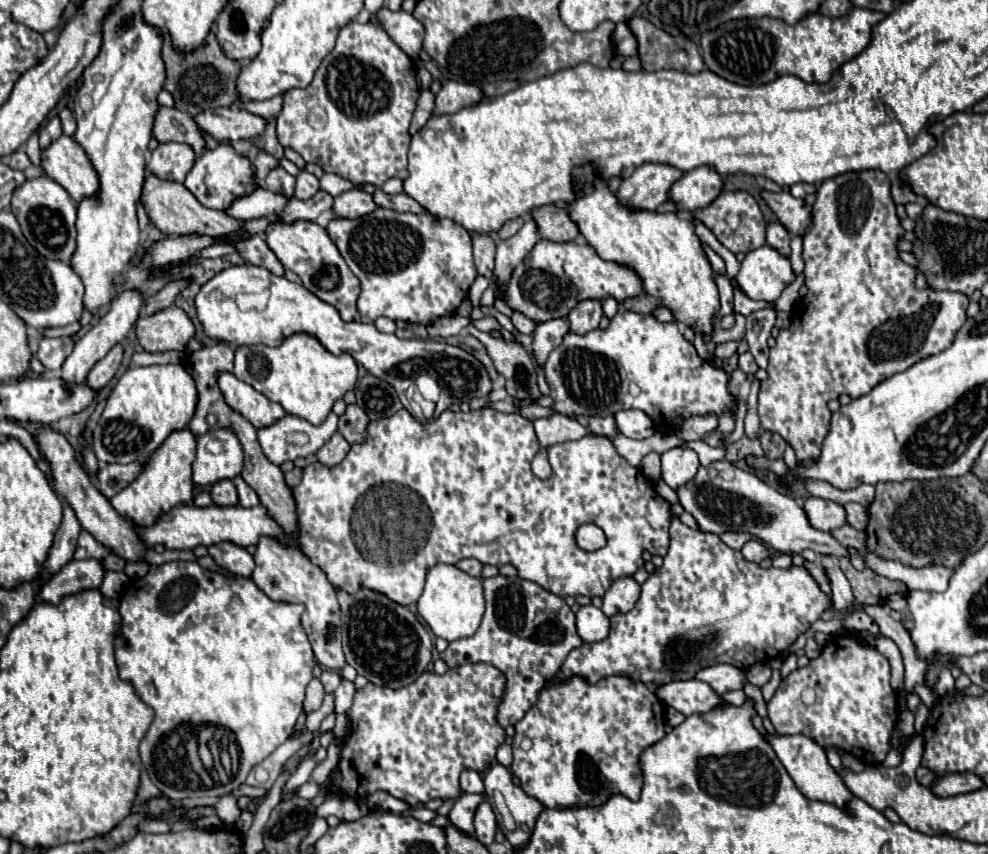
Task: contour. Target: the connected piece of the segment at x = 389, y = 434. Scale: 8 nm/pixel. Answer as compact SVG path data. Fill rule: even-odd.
M482 408L482 410L470 410L470 412L450 412L444 410L438 418L426 420L426 422L418 422L408 410L398 410L394 416L390 418L382 418L376 422L370 422L368 426L368 434L366 434L366 442L362 444L352 444L348 456L334 468L326 468L320 462L312 462L304 468L302 474L302 482L298 486L292 488L294 500L296 500L296 514L298 514L298 532L296 536L286 534L284 528L266 512L266 508L260 504L256 508L242 508L242 506L208 506L208 508L198 508L198 506L176 506L172 508L168 514L160 516L158 522L150 528L136 528L146 546L156 546L156 544L164 544L166 548L174 548L174 550L194 550L196 546L212 546L212 544L220 544L220 542L232 542L236 546L248 548L248 546L256 546L260 536L270 536L278 542L282 542L284 546L296 546L300 548L300 552L316 566L320 566L330 584L338 590L344 590L348 594L356 594L356 590L360 588L368 588L368 590L376 590L378 594L384 594L386 598L390 598L396 604L408 606L418 602L422 590L424 590L424 578L428 574L428 570L436 564L456 564L462 558L476 558L482 564L492 564L492 566L502 566L502 564L512 564L518 570L520 578L526 578L538 586L542 586L544 590L566 598L566 596L604 596L608 586L612 586L612 582L616 578L626 578L626 576L634 576L638 568L642 568L642 552L648 550L652 556L664 556L668 552L668 528L670 528L670 520L674 518L670 512L670 502L664 500L654 484L642 474L640 468L630 466L614 448L614 444L608 438L598 438L598 436L584 436L580 440L572 440L572 442L562 442L562 444L554 444L548 448L548 460L552 466L552 474L546 480L540 480L538 476L532 474L530 470L530 462L534 458L534 454L538 452L538 438L534 434L534 426L530 420L522 418L520 414L502 414L496 412L492 408ZM582 524L594 524L598 526L604 534L606 534L606 546L596 550L596 552L586 552L576 544L576 530Z

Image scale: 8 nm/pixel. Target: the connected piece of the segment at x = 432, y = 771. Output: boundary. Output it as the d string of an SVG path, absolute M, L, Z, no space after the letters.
M464 664L464 666L456 666L456 670L450 668L446 674L436 674L432 670L426 670L424 674L420 674L420 678L416 678L416 682L412 682L408 686L402 686L400 690L392 690L392 688L386 688L386 686L372 686L372 682L368 682L364 688L356 690L356 694L354 694L354 704L348 710L348 718L352 722L352 732L344 738L342 752L340 752L340 758L338 758L338 766L330 772L330 778L324 784L320 784L320 788L328 786L332 794L344 794L344 796L348 796L352 800L364 800L368 794L374 794L376 790L382 790L382 792L392 794L394 798L400 798L400 800L408 802L410 806L426 804L432 798L442 798L442 800L456 798L458 796L460 772L462 770L486 772L488 766L492 766L492 762L496 760L498 746L506 738L504 728L496 722L498 706L500 706L500 702L504 698L504 686L506 686L504 674L500 674L500 670L496 670L496 666L492 666L492 664Z

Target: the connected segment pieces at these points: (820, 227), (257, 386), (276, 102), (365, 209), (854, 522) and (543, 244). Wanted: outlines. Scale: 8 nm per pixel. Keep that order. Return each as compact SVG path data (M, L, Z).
M846 172L820 184L812 206L812 228L804 236L802 250L808 294L794 306L792 324L780 330L774 348L770 348L768 378L762 382L758 394L762 430L780 434L794 448L798 460L810 460L820 454L832 418L828 400L840 394L860 398L860 394L868 394L884 378L946 350L954 342L958 328L966 322L966 294L916 288L916 268L908 266L898 254L902 234L904 228L896 216L896 206L890 198L890 180L884 172Z
M294 334L282 342L278 348L270 346L240 346L234 358L234 372L246 384L252 384L254 390L278 402L288 414L308 420L310 424L322 424L330 414L336 400L342 400L344 394L356 388L358 366L352 356L330 354L316 338L308 334Z
M276 96L264 102L246 102L246 104L240 104L240 108L246 108L248 112L264 118L276 118L276 114L280 114L282 110L282 104L284 104L284 96Z
M362 190L342 192L340 196L334 198L334 204L332 204L334 218L350 218L352 220L352 218L366 216L372 210L376 210L376 204L374 204L372 196Z
M846 504L844 508L846 508L846 522L856 530L866 530L866 522L868 522L866 508L860 504Z
M542 238L524 258L524 262L512 272L512 278L506 286L506 302L512 310L522 312L534 322L548 322L548 318L566 318L570 314L572 306L576 306L580 286L614 286L614 300L618 304L644 294L640 276L630 266L602 260L588 244L558 244Z

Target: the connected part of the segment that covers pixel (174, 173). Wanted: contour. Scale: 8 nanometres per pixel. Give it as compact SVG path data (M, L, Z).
M166 142L152 152L148 170L158 178L184 182L194 162L196 162L196 154L190 146L184 146L178 142Z

